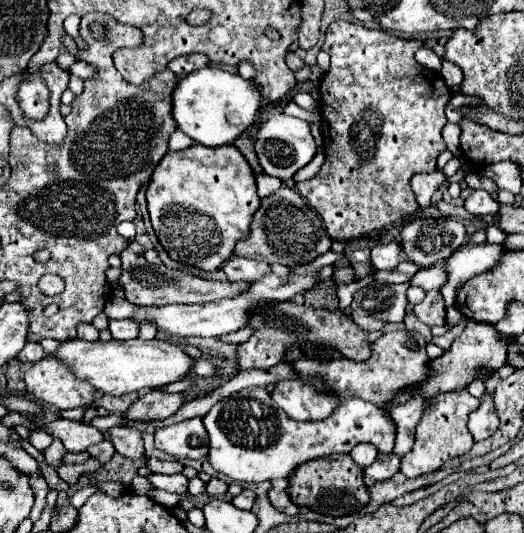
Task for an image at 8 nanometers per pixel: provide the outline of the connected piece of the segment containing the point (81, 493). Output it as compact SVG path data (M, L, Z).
M87 485L87 487L83 487L83 489L77 489L77 491L71 495L73 507L75 507L75 509L83 507L83 503L85 503L85 501L91 497L91 493L95 493L95 491L97 491L95 485Z

